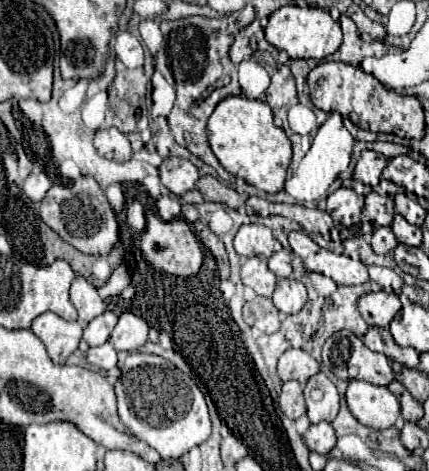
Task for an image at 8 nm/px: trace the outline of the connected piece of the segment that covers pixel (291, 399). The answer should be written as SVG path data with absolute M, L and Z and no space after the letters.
M285 381L283 383L281 395L279 395L279 407L291 419L297 419L307 411L305 399L303 399L303 385L299 381Z

